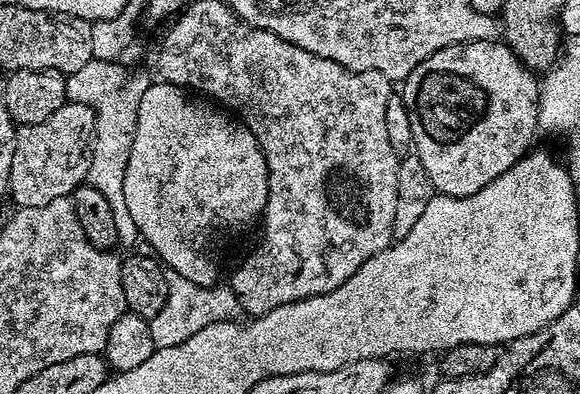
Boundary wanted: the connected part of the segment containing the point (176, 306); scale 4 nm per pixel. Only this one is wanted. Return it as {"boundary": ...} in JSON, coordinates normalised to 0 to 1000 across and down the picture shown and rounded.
{"boundary":[[[288,690],[283,779],[276,779],[276,799],[257,807],[262,871],[267,886],[317,871],[317,860],[338,850],[338,840],[345,840],[366,820],[405,812],[414,794],[407,749],[393,728],[376,731],[369,723],[340,723],[331,718],[331,708],[321,708],[317,698]]]}

